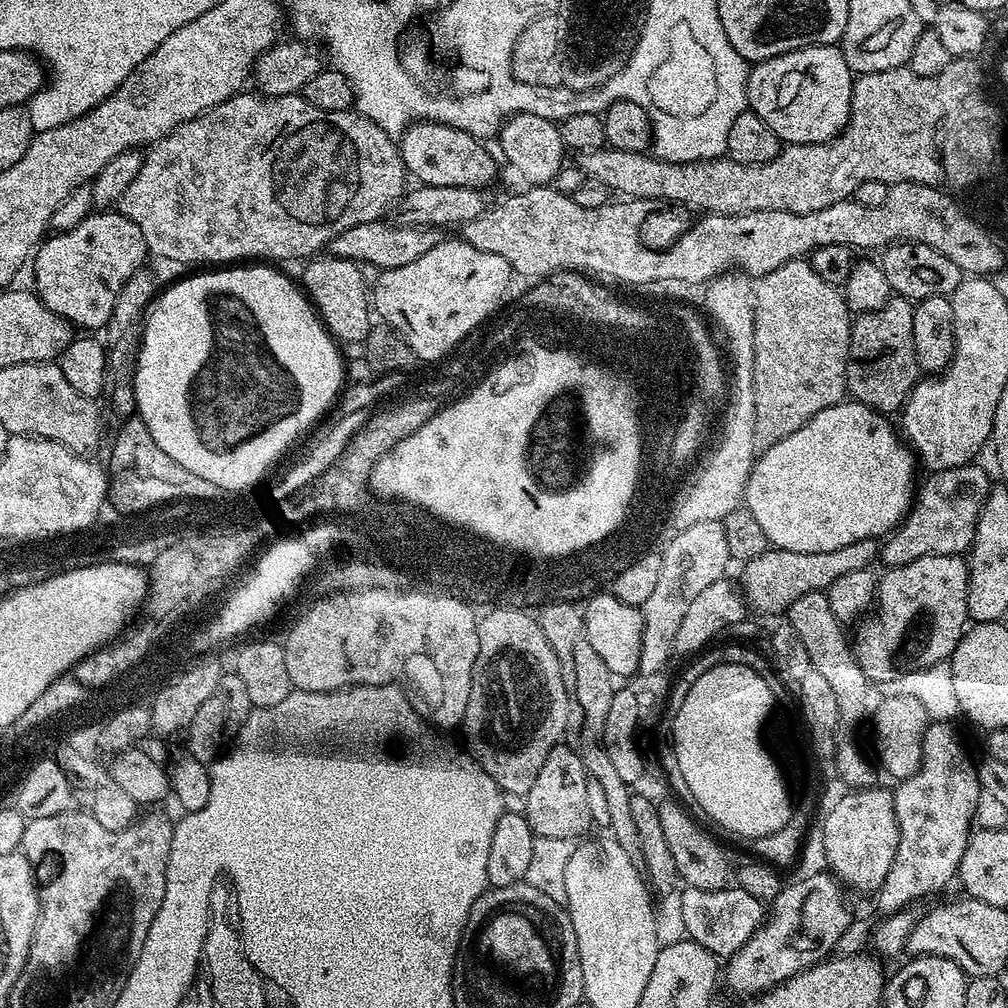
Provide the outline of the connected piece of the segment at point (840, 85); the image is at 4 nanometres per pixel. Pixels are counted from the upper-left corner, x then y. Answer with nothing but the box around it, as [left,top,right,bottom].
[747,44,854,144]

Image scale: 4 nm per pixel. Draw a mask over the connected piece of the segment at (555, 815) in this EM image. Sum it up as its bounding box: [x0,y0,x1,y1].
[524,749,590,839]

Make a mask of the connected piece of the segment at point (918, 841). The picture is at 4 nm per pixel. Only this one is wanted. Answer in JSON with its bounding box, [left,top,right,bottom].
[874,720,982,916]

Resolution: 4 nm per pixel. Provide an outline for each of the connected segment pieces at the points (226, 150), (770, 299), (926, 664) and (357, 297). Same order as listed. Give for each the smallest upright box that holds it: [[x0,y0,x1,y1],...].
[[118,94,406,266],[752,258,854,450],[856,556,970,682],[302,254,374,345]]

